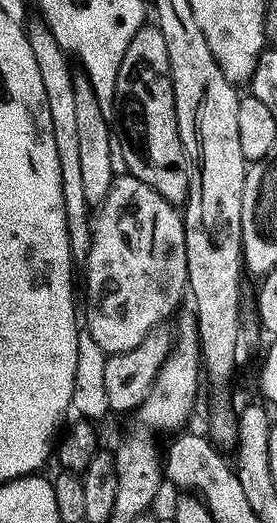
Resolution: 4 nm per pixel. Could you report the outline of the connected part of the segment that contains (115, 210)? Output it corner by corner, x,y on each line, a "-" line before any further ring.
130,175
116,176
105,203
98,206
93,221
91,250
85,262
88,297
85,329
91,332
96,347
104,349
104,354
114,355
141,347
147,336
160,328
166,317
173,316
183,297
185,301
188,296
187,226
184,214
179,214
175,207
153,191
153,187

